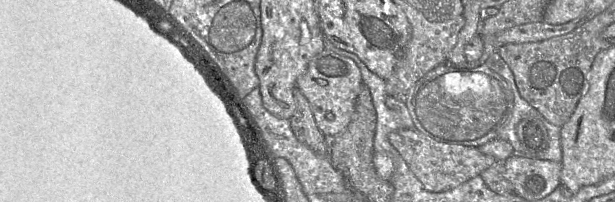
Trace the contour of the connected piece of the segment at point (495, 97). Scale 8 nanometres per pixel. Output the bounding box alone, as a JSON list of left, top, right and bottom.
[404,52,561,163]

